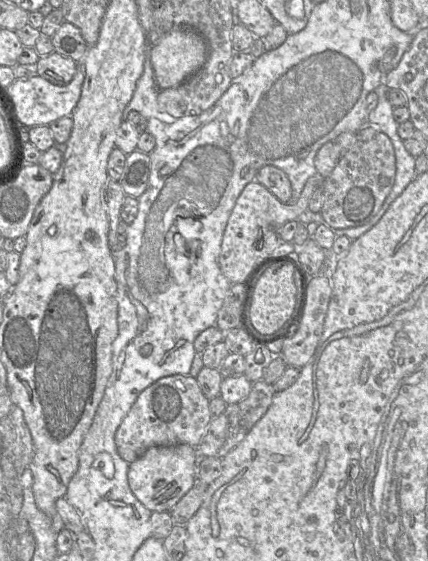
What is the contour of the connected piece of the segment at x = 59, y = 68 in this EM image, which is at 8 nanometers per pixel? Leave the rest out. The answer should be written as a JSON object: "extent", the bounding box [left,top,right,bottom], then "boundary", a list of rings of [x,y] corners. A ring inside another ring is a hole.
{"extent":[36,52,78,86],"boundary":[[[57,52],[42,56],[36,63],[36,74],[52,84],[64,86],[71,82],[78,69],[78,62]]]}

